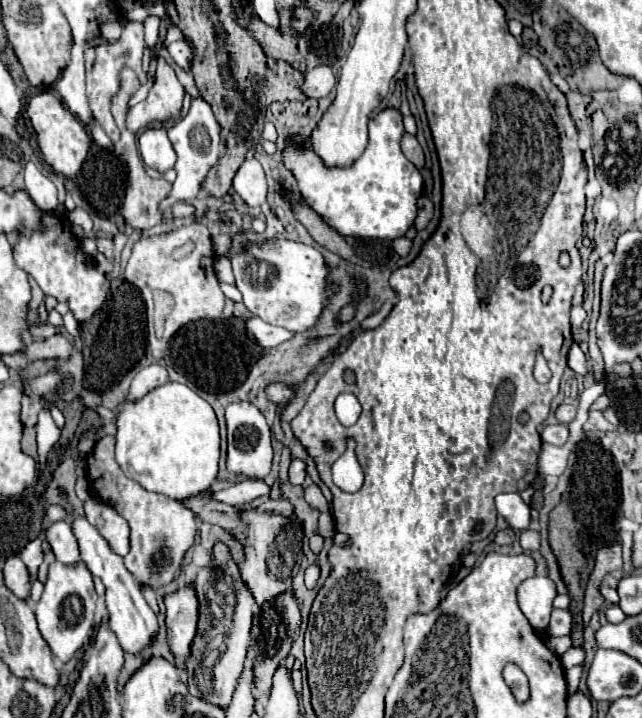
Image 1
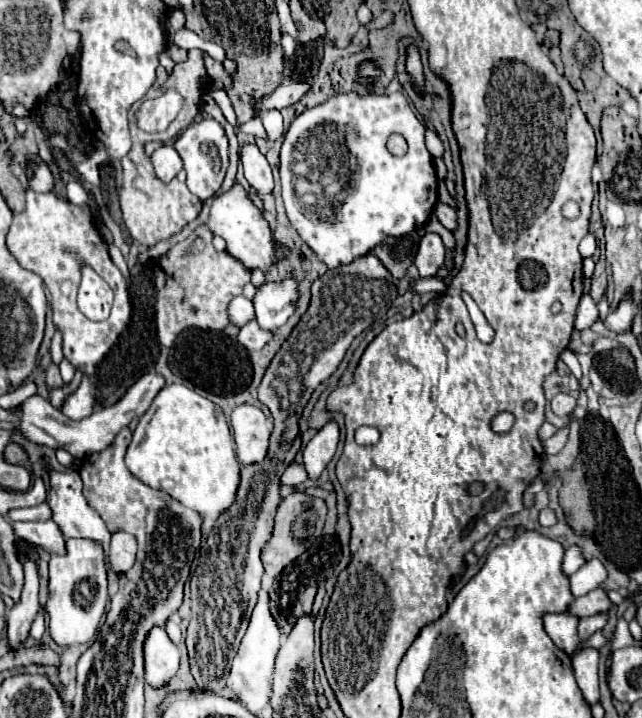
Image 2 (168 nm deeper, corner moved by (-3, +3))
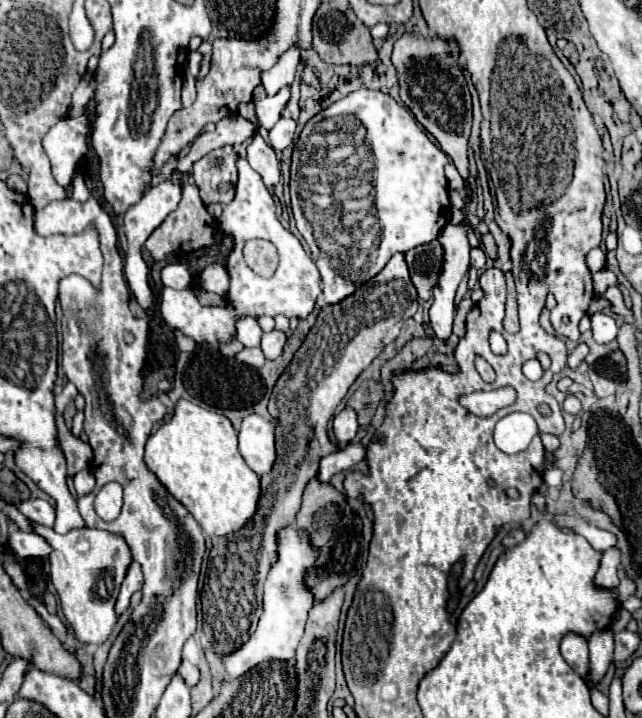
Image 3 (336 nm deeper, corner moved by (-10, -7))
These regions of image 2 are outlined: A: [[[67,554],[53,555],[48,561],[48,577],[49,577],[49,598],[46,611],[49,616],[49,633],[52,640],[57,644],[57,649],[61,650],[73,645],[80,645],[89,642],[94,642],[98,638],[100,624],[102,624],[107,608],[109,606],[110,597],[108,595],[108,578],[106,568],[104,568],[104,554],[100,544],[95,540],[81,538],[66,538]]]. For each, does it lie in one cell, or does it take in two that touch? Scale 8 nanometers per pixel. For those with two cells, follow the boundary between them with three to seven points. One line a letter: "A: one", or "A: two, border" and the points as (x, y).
A: one

